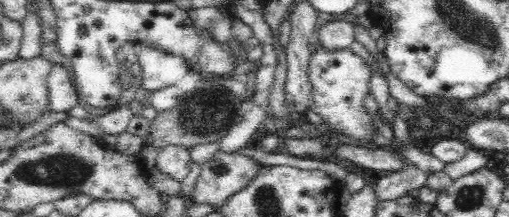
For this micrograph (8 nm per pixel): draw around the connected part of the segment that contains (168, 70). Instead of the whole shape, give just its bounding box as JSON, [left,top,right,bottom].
[136,44,189,93]

